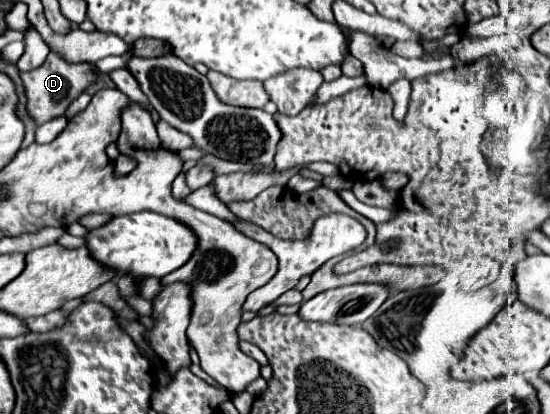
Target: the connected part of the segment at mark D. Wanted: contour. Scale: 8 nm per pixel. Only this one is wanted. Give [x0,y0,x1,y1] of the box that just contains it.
[21,52,99,122]

